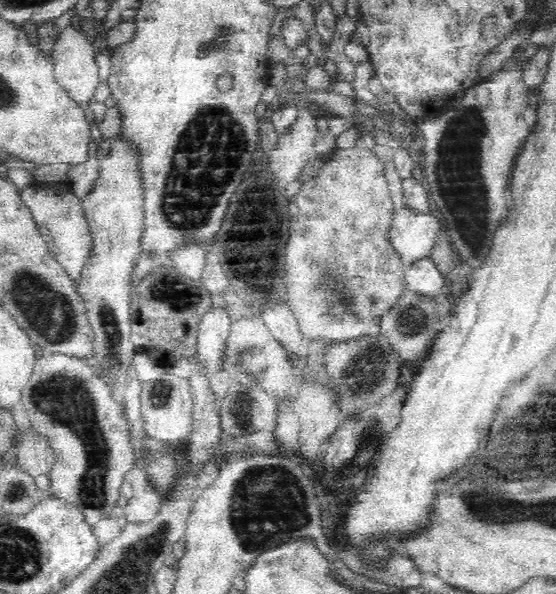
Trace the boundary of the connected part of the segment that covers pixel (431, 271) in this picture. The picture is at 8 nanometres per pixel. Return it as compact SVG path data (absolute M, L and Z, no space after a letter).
M426 257L406 268L405 286L423 296L436 297L444 286L445 276L431 257Z

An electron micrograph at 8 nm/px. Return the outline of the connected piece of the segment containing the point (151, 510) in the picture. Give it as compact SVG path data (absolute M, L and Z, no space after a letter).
M152 483L146 484L144 494L132 496L128 499L128 505L125 508L123 521L125 523L139 523L147 521L156 516L160 508L163 496Z

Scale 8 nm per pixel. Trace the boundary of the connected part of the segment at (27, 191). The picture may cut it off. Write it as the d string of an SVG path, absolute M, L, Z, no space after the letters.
M70 180L62 182L30 183L19 191L20 200L37 226L39 235L47 246L47 254L57 260L73 281L80 278L81 268L89 256L91 236L84 213L81 212L81 199L74 195Z

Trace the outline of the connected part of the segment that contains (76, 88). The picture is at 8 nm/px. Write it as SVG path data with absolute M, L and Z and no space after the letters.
M71 25L58 34L58 38L52 46L50 54L56 80L78 104L90 105L93 102L92 96L94 96L95 89L98 83L101 82L99 66L95 61L95 53L95 44L91 44L84 34L76 28L72 28Z

